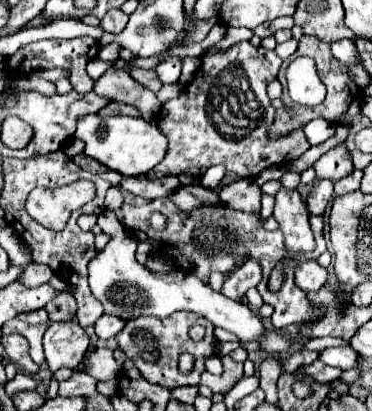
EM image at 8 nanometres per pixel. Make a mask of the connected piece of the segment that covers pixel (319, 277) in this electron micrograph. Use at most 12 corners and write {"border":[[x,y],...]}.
{"border":[[316,261],[296,267],[296,285],[318,291],[326,283],[326,269]]}

